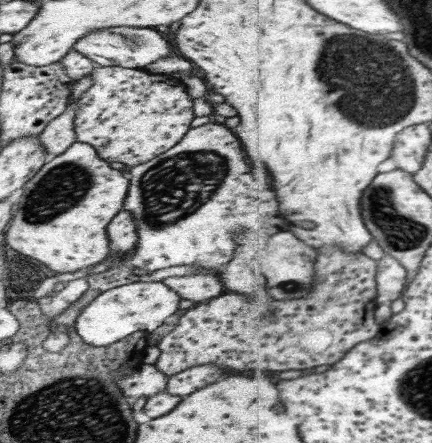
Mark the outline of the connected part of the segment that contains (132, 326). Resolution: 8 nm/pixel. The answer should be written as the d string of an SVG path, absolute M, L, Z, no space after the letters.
M136 281L110 288L95 296L75 319L75 333L90 346L109 346L138 331L151 333L157 326L179 313L180 296L161 281Z

